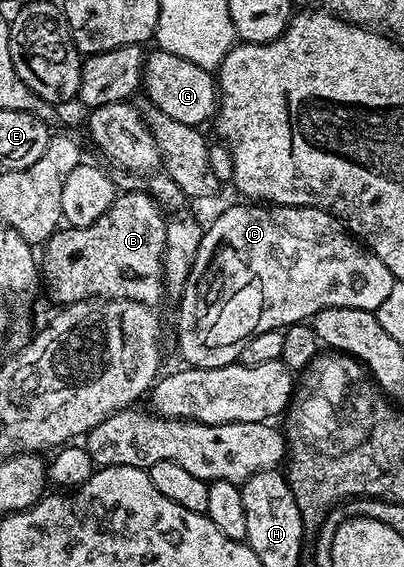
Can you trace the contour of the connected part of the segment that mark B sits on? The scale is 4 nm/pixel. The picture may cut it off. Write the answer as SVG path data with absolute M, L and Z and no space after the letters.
M124 190L117 195L115 202L90 226L74 228L61 227L43 245L42 280L48 283L57 305L67 306L79 300L129 300L139 304L156 306L160 299L165 299L164 291L164 239L166 238L165 209L156 203L147 191Z

